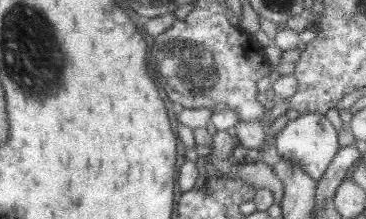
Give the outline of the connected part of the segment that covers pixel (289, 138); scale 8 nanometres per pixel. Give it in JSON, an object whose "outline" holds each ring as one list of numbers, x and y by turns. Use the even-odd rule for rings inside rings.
{"outline":[[299,114,297,118,287,123,274,135,276,153,292,165,299,167,317,182,328,167,332,156,337,152,337,130,324,118,324,114]]}

